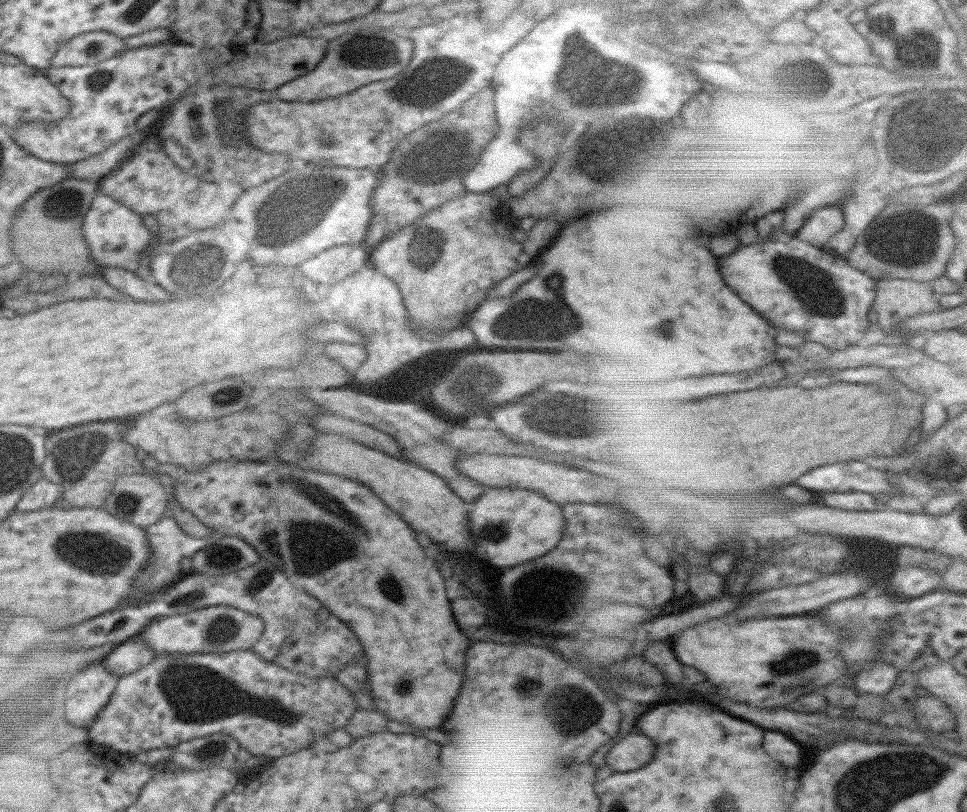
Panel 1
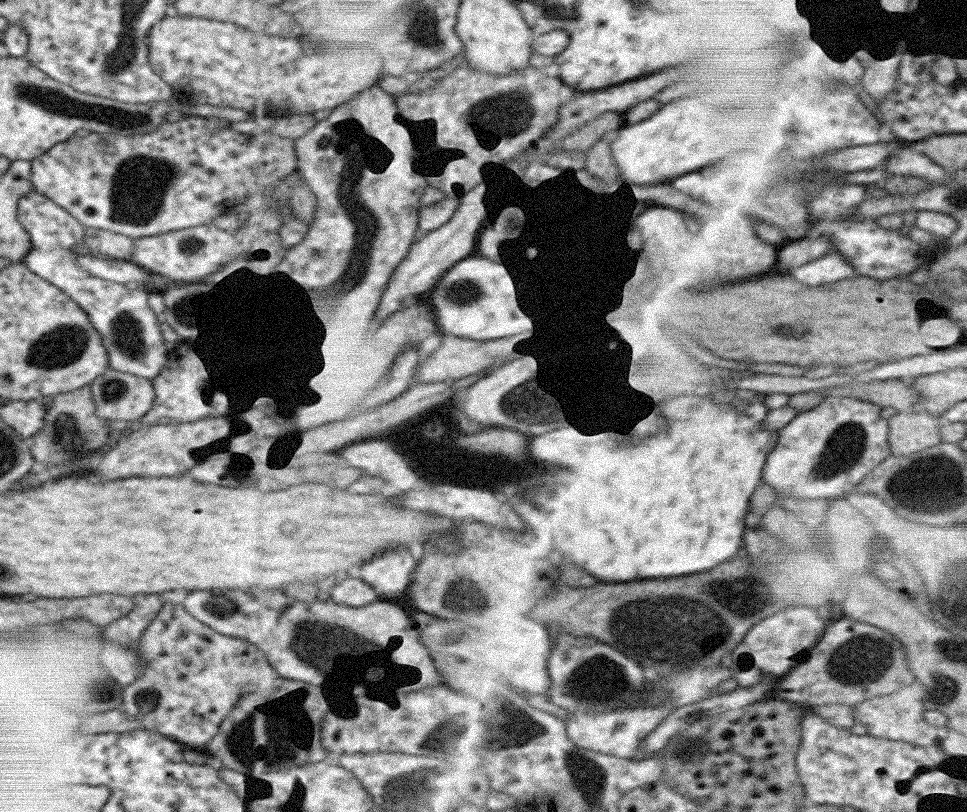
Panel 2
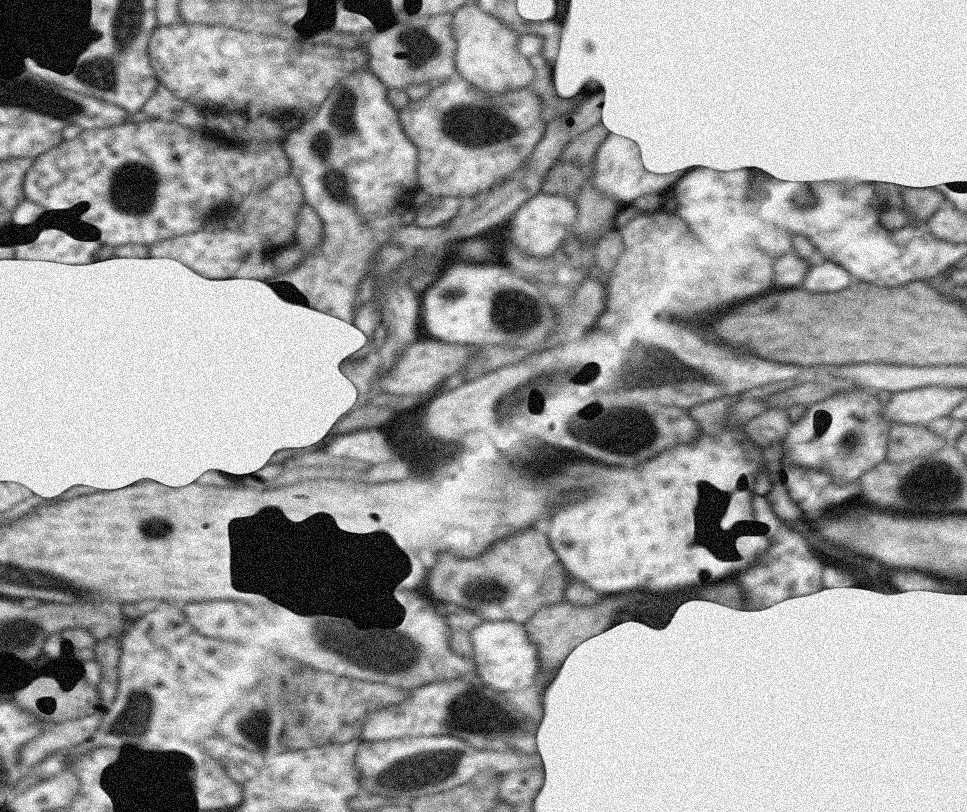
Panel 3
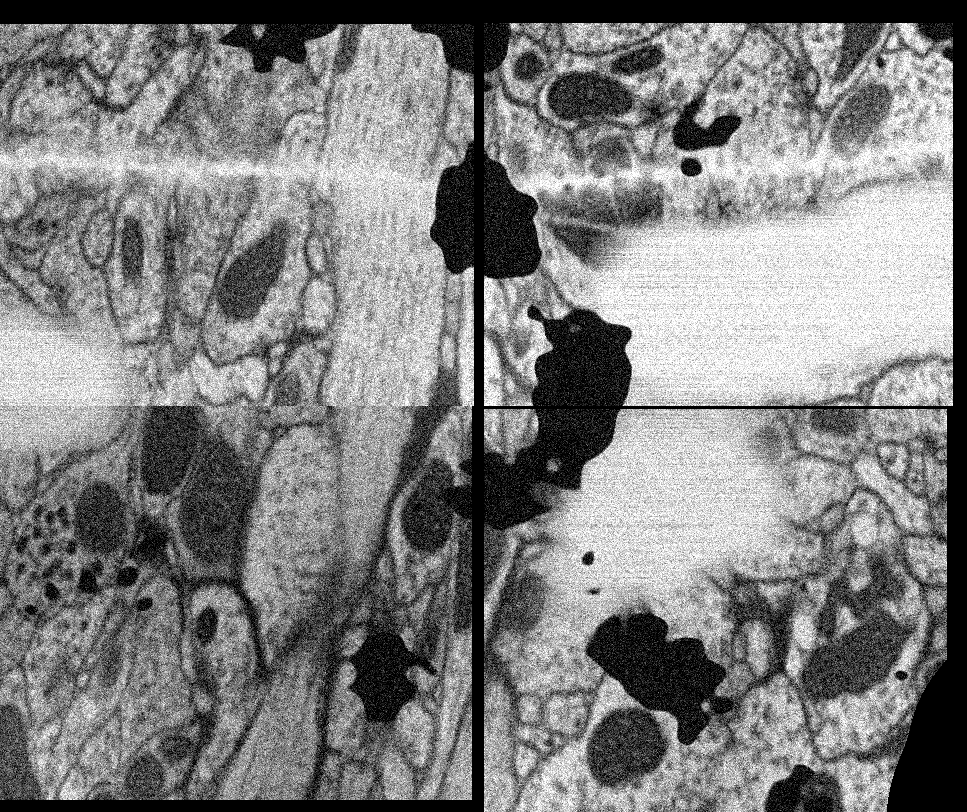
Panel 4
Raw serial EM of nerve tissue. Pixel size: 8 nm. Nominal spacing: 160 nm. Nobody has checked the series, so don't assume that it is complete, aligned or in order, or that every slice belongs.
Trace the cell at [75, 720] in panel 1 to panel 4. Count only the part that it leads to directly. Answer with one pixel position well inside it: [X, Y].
[640, 82]

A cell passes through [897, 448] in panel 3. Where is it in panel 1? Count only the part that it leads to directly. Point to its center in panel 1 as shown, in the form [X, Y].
[897, 299]

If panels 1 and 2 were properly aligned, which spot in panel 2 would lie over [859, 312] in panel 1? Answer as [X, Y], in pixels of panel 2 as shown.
[876, 423]

